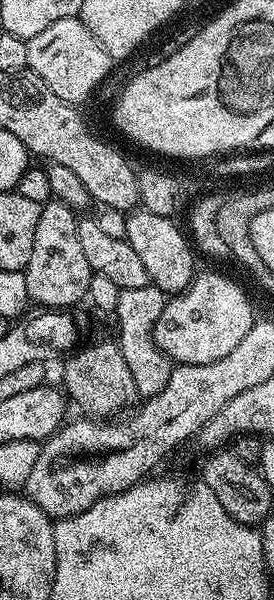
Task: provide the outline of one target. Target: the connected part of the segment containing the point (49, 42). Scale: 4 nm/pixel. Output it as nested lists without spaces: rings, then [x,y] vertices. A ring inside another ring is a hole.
[[[80,16],[58,19],[51,23],[51,27],[39,31],[39,35],[28,38],[28,43],[28,72],[39,75],[39,79],[43,79],[43,83],[47,83],[47,87],[69,105],[84,106],[84,101],[104,83],[109,68],[115,65],[99,39],[87,31]]]

